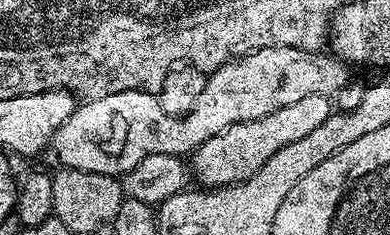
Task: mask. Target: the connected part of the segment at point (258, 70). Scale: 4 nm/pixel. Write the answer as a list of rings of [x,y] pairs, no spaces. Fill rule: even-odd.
[[[292,46],[261,48],[255,52],[248,52],[237,60],[230,60],[209,73],[204,90],[200,94],[200,102],[196,102],[196,106],[187,116],[164,114],[157,95],[142,90],[124,90],[120,94],[108,94],[98,100],[87,99],[79,103],[73,114],[54,131],[48,156],[55,160],[55,165],[64,168],[88,170],[92,174],[108,174],[121,178],[136,166],[140,166],[140,162],[144,162],[144,158],[151,154],[172,154],[186,158],[201,144],[208,142],[208,138],[216,138],[216,134],[228,130],[234,124],[259,120],[276,110],[284,110],[284,106],[300,102],[300,98],[309,98],[312,94],[333,97],[351,83],[352,76],[349,71],[351,72],[351,69],[345,60],[322,50],[309,52]]]

